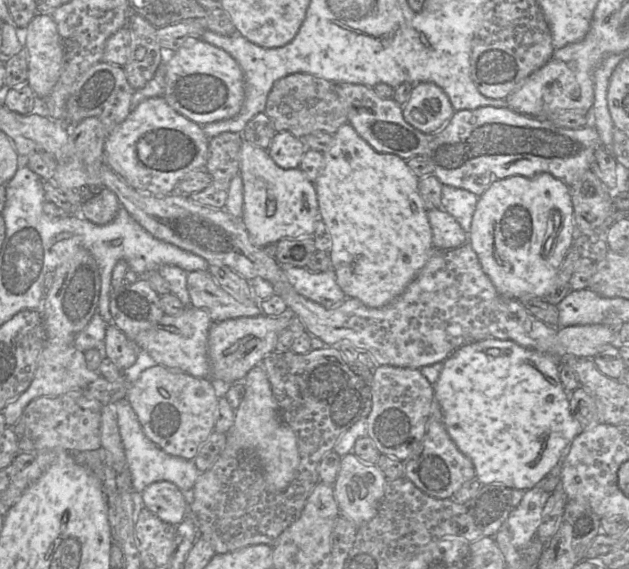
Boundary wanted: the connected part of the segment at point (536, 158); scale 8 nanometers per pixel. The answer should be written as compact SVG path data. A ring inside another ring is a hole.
M333 83L335 91L347 111L348 124L378 153L395 154L405 161L415 156L428 157L433 165L433 175L442 185L468 190L480 197L489 186L514 175L533 178L540 173L549 173L571 186L587 170L591 169L594 152L602 146L599 134L589 123L578 129L555 126L547 119L536 119L518 113L508 107L485 106L475 110L455 111L447 124L433 134L425 134L407 123L403 117L403 105L392 98L381 98L371 87L349 83Z

